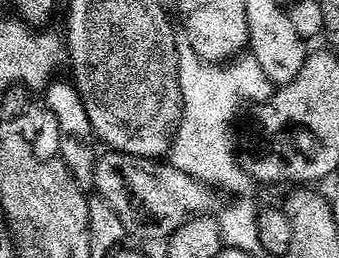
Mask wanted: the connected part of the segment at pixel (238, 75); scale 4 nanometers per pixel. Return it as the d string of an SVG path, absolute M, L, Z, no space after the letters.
M189 43L183 44L178 50L178 78L182 92L182 121L178 124L178 134L170 146L169 164L175 165L180 171L192 175L197 181L211 187L223 185L230 193L246 193L252 186L252 178L240 164L240 157L234 149L234 137L230 134L230 124L238 113L241 101L261 103L270 96L272 86L264 75L260 63L256 63L253 55L242 55L229 63L207 63L196 56Z

